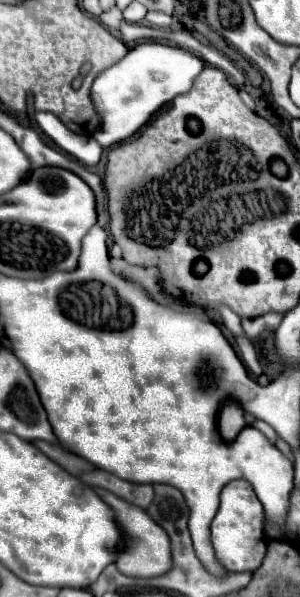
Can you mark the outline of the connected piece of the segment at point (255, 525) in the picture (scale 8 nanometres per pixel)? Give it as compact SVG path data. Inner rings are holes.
M230 481L222 493L220 493L220 509L216 513L210 525L210 541L216 553L218 563L222 563L224 569L228 569L230 573L240 573L240 571L248 571L254 573L266 553L266 537L262 527L262 519L264 519L264 509L262 503L258 501L252 485L248 481ZM260 541L262 541L262 555L260 555Z

